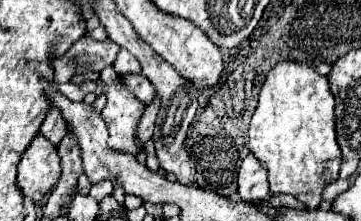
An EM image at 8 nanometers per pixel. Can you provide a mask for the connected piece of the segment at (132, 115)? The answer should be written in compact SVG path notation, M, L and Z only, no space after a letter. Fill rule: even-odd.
M106 66L100 72L100 80L104 82L104 94L106 94L106 106L102 110L102 118L108 126L108 146L116 152L128 152L136 156L140 148L136 146L136 126L142 118L144 104L122 86L120 76L116 74L114 66Z

